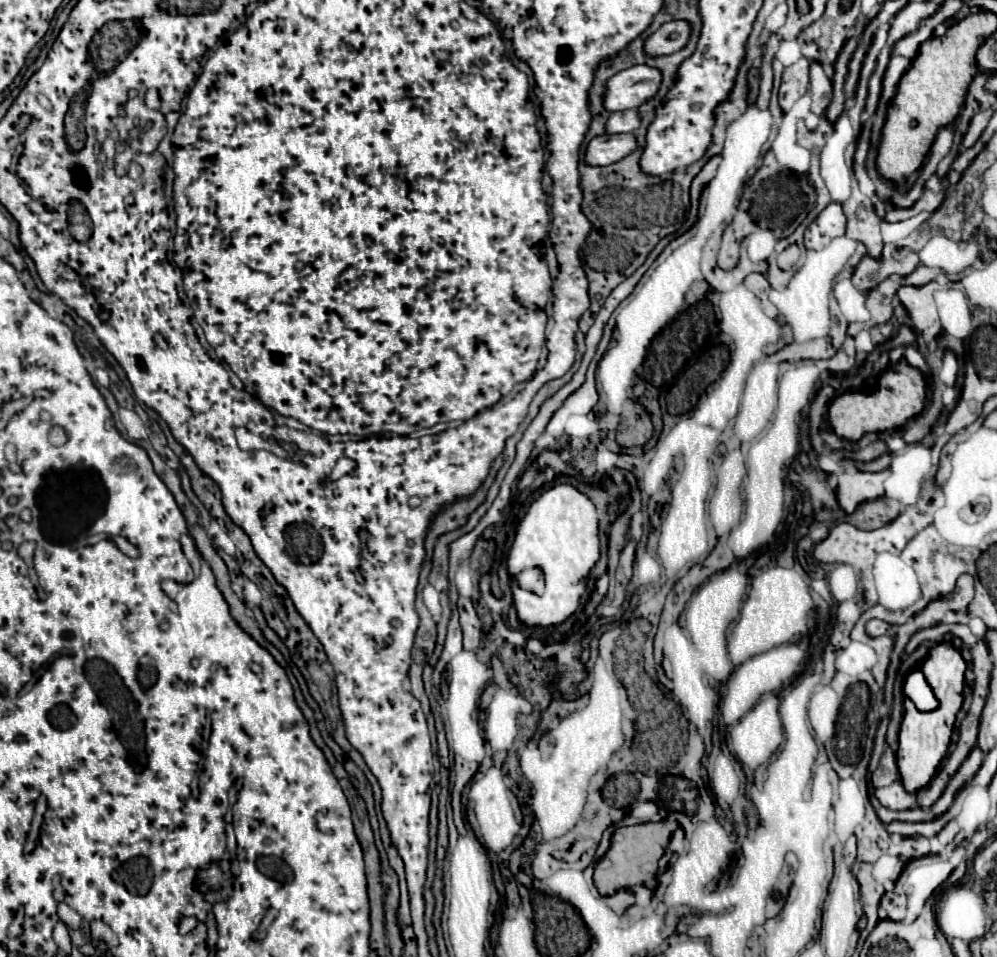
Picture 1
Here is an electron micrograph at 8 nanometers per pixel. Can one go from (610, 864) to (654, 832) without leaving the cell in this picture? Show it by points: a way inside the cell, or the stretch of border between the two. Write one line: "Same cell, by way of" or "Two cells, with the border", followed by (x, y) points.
Same cell, by way of (636, 858)

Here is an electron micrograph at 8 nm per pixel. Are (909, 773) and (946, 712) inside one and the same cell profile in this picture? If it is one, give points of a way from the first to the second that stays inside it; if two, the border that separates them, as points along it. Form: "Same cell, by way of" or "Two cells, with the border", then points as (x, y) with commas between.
Same cell, by way of (923, 734)

